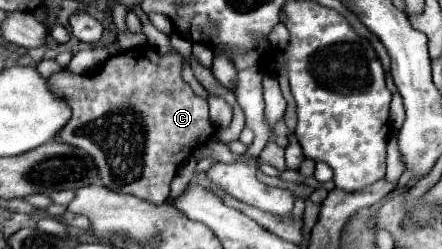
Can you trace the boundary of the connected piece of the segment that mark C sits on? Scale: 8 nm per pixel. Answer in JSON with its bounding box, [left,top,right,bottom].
[48,51,216,205]

